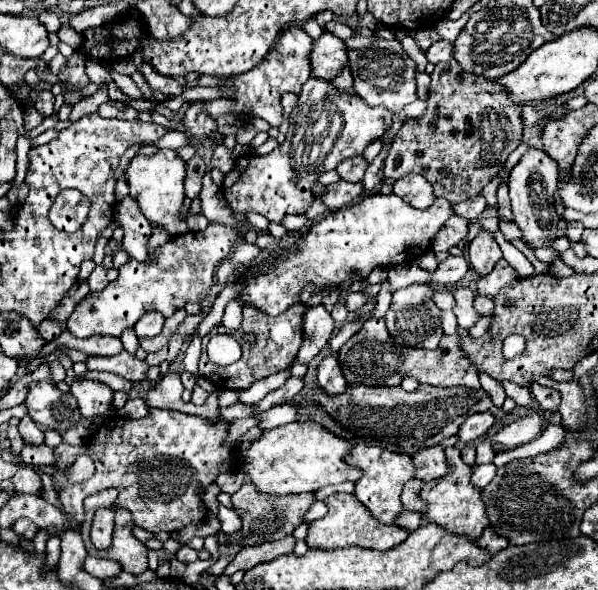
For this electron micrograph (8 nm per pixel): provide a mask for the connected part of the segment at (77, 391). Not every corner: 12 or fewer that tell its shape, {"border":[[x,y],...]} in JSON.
{"border":[[99,381],[71,385],[85,419],[113,409],[113,391]]}

